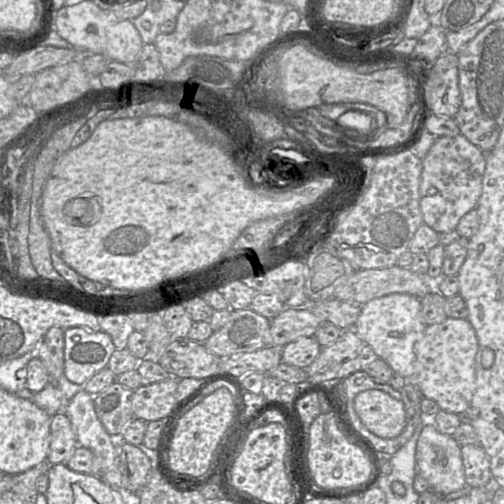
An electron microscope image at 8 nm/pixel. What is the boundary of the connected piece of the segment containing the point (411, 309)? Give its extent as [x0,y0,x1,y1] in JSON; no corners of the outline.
[353,293,426,380]

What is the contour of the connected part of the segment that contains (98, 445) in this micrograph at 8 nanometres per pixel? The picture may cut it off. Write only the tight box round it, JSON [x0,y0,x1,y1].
[65,388,123,488]

